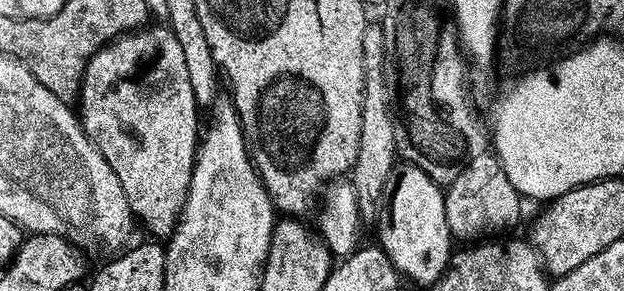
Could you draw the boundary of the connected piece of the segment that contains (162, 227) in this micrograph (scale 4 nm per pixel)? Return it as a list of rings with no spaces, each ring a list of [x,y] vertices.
[[[147,24],[118,35],[114,41],[107,42],[101,50],[96,51],[86,63],[86,73],[82,76],[81,102],[82,129],[102,153],[104,160],[108,160],[112,172],[116,172],[131,215],[137,221],[138,218],[142,221],[143,228],[150,233],[147,235],[158,240],[169,239],[177,229],[186,206],[194,160],[200,145],[200,107],[192,92],[192,80],[188,80],[184,48],[180,48],[180,40],[176,40],[169,25]]]

